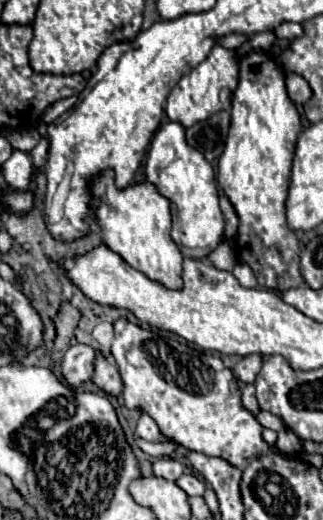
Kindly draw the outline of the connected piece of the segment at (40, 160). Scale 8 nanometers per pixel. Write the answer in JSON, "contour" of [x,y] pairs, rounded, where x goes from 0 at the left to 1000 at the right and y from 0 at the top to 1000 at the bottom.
{"contour":[[[130,265],[130,269],[118,273],[118,281],[93,292],[93,300],[99,300],[99,312],[111,315],[111,323],[130,331],[130,327],[136,327],[142,300],[149,300],[149,269],[142,269],[142,265]]]}

